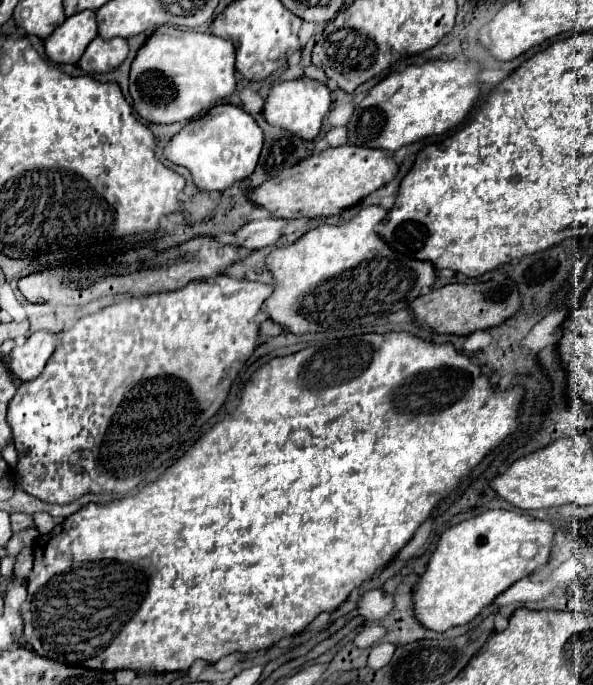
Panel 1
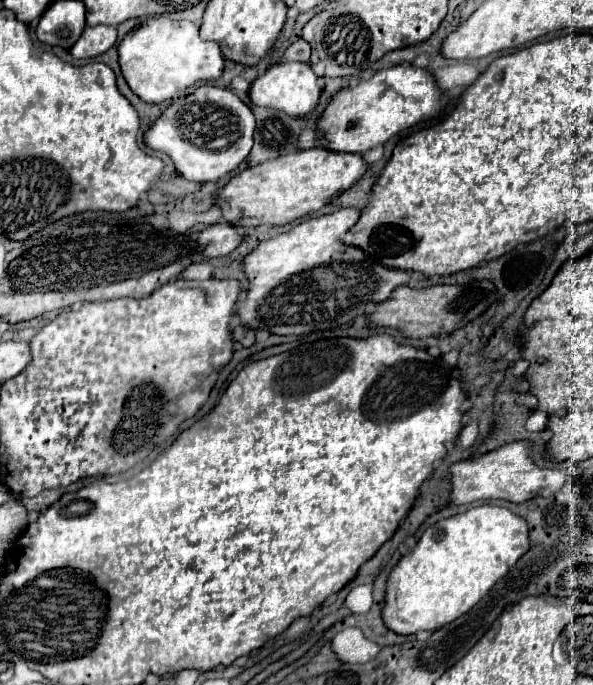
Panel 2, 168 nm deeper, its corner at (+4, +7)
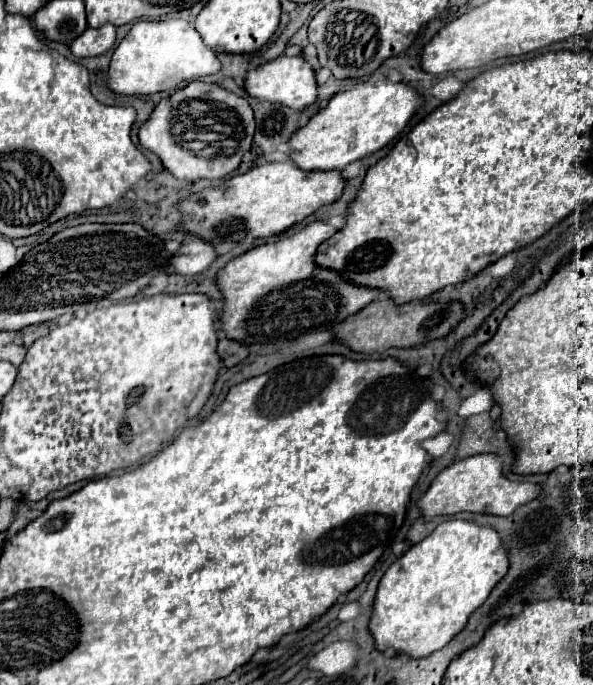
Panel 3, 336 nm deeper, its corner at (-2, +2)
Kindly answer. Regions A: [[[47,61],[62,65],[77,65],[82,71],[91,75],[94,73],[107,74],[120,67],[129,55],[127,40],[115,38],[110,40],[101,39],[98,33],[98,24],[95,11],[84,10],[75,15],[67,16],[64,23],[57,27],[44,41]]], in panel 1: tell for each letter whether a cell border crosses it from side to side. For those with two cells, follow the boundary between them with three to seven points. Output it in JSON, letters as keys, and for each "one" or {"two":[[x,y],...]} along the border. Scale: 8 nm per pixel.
{"A":{"two":[[98,37],[96,36],[87,45],[77,65]]}}

